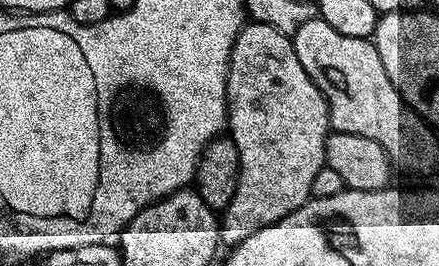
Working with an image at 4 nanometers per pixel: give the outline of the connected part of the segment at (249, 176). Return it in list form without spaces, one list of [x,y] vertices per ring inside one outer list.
[[[253,20],[249,21],[238,32],[238,36],[234,40],[232,51],[230,52],[230,60],[228,61],[228,117],[226,119],[226,130],[234,140],[234,144],[238,148],[238,156],[240,157],[238,188],[234,192],[230,204],[224,209],[222,217],[219,219],[221,243],[225,247],[231,248],[238,245],[242,240],[246,240],[246,236],[254,236],[254,232],[258,232],[262,228],[266,228],[270,224],[274,224],[278,220],[290,216],[312,197],[310,184],[314,181],[314,176],[317,174],[318,168],[324,166],[324,145],[330,133],[328,105],[318,88],[318,84],[314,84],[314,80],[310,80],[306,68],[302,68],[302,60],[298,60],[298,52],[294,52],[294,44],[292,43],[291,37],[283,34],[277,28],[271,27],[270,24],[255,22]]]

